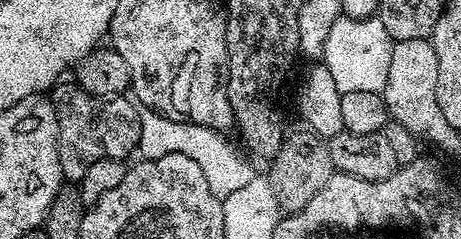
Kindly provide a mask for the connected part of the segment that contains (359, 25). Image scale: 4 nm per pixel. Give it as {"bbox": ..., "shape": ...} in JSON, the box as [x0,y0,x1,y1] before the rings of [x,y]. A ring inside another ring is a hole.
{"bbox":[322,16,393,94],"shape":[[[340,16],[329,28],[325,42],[322,65],[333,72],[333,81],[340,94],[345,92],[381,92],[389,76],[389,60],[393,43],[385,24],[377,16],[370,18],[348,18]]]}

